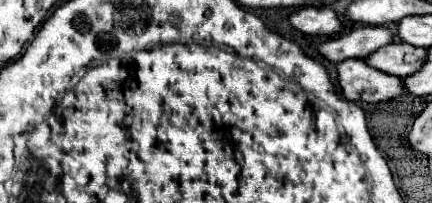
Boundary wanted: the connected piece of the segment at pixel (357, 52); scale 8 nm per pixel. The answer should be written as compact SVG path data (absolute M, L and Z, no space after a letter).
M360 27L350 33L340 35L338 39L330 39L322 43L318 49L330 61L344 61L350 57L366 59L372 51L394 41L394 33L388 27Z

